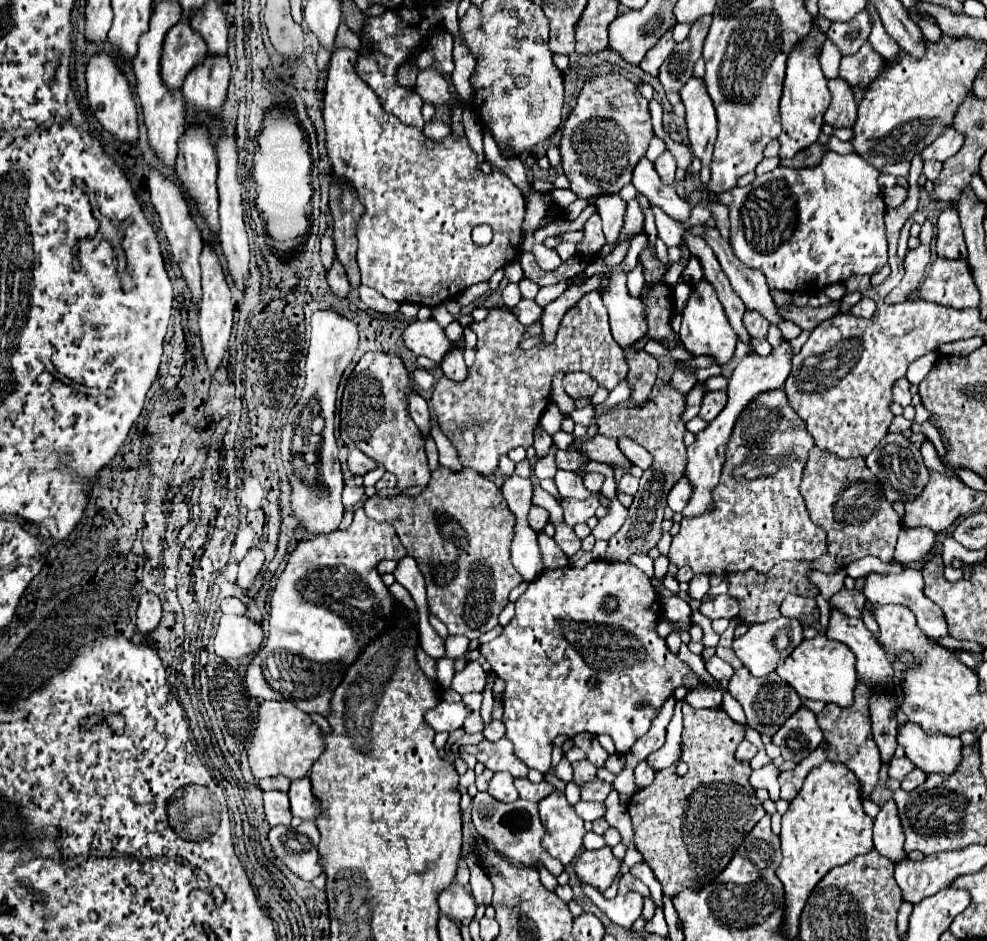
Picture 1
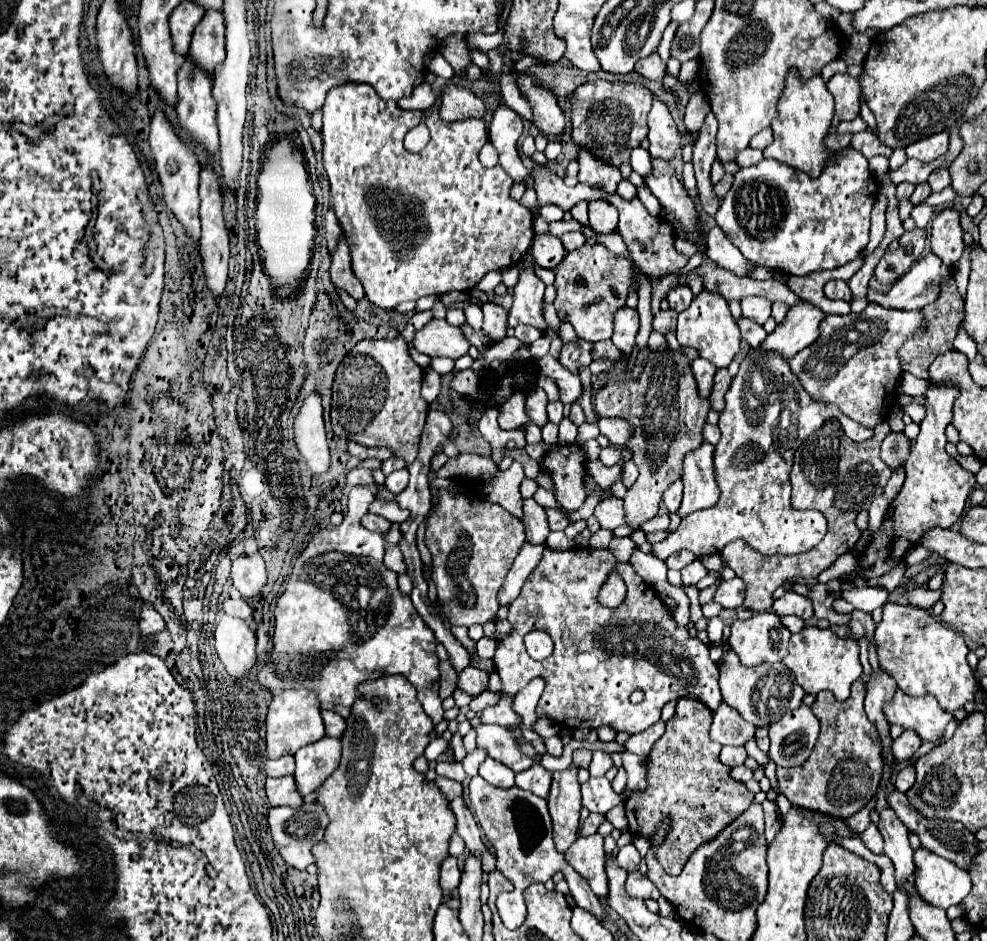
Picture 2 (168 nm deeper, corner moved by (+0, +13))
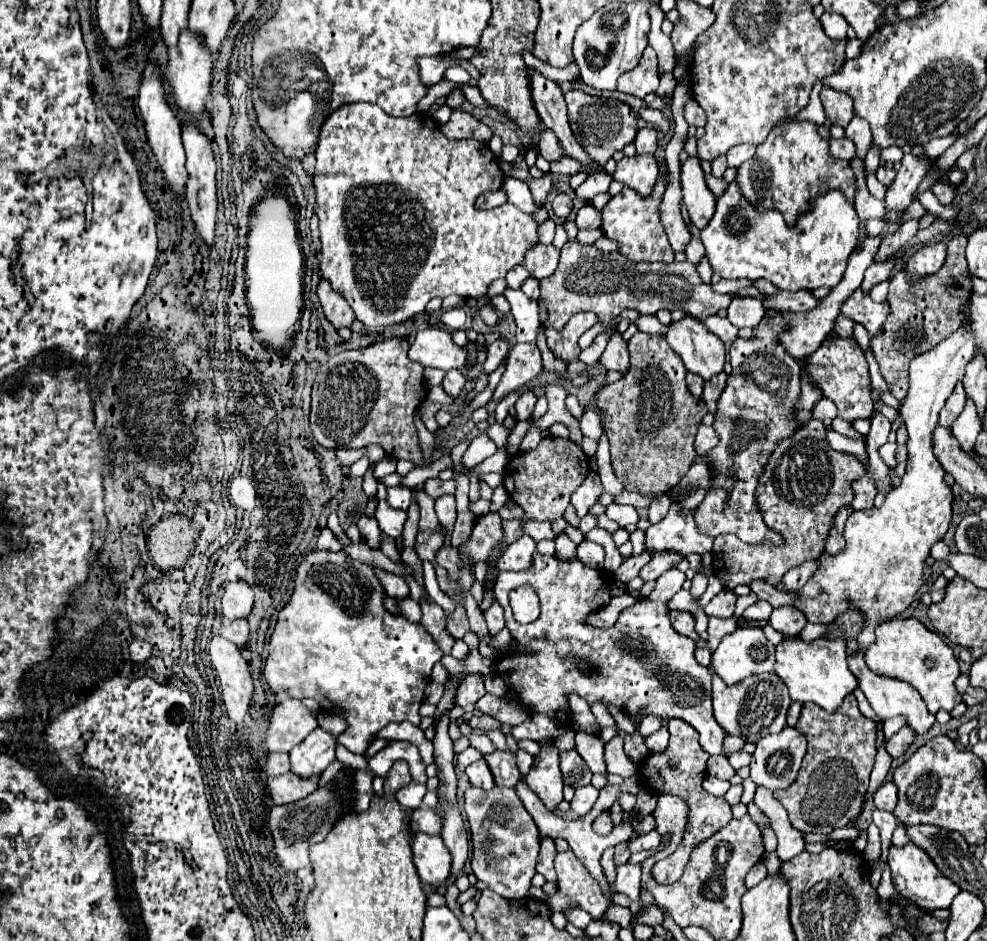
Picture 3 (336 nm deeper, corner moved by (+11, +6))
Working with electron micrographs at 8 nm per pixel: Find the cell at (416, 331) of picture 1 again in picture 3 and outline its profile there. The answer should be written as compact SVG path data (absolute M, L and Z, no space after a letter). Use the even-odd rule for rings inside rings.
M428 327L416 333L416 339L408 351L408 357L424 367L438 367L444 371L462 369L466 351L452 341L452 333Z

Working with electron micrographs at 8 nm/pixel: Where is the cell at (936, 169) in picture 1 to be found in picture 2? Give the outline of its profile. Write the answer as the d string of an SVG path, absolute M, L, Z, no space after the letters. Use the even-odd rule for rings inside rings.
M939 168L939 170L931 172L931 176L929 176L927 182L931 184L933 192L941 192L943 188L947 188L951 184L951 178L949 178L949 172L945 168Z

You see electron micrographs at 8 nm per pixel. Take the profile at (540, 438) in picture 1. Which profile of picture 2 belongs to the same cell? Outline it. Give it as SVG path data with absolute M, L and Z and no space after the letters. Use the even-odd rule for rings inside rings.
M535 388L535 392L529 392L527 394L527 406L525 406L525 412L527 416L531 418L533 424L537 424L539 428L543 428L549 418L547 418L547 394L543 388Z

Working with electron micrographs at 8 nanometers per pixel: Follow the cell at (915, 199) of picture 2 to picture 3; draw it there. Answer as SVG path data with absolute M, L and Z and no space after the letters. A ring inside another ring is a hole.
M911 203L906 210L906 213L902 215L902 219L900 219L900 224L910 220L910 219L919 219L926 213L926 210L921 205L921 203Z

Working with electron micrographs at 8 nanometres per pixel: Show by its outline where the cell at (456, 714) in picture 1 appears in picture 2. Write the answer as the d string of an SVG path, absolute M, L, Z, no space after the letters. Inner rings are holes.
M355 486L349 494L349 510L339 526L319 530L307 544L307 548L295 560L293 572L287 580L285 592L275 606L275 632L273 648L269 650L267 664L257 672L261 686L271 692L287 688L307 688L319 698L321 708L333 710L343 718L349 716L349 708L357 698L357 684L383 674L403 674L415 688L423 710L431 716L433 724L443 720L443 700L439 698L439 658L435 654L437 640L427 628L425 620L415 612L411 598L397 586L397 574L383 564L387 546L401 544L403 532L399 524L391 524L387 532L371 532L361 526L375 494L367 486Z

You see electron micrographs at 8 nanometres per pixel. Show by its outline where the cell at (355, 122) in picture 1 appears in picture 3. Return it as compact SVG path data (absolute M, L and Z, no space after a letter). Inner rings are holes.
M352 103L352 105L344 105L344 107L340 107L340 109L336 109L336 111L324 121L324 125L322 125L322 131L320 131L320 143L318 143L318 151L316 151L316 173L314 173L314 187L316 187L316 215L320 217L320 239L322 239L322 251L320 251L320 255L322 255L322 257L320 257L320 275L322 275L322 279L326 279L326 281L332 285L332 289L334 289L336 293L340 293L340 295L350 303L350 307L352 307L356 319L358 319L360 323L364 323L366 327L386 327L386 325L404 323L404 321L412 319L414 315L422 313L424 307L426 307L426 303L428 303L432 297L448 297L448 295L452 295L452 293L454 293L454 295L460 295L460 297L484 297L488 285L490 285L494 279L506 277L506 273L508 273L512 267L516 267L516 265L520 265L520 263L524 261L524 255L528 253L528 249L532 249L534 245L538 245L538 223L534 221L532 215L522 213L518 207L512 207L512 203L504 203L504 205L500 205L500 207L496 207L496 209L488 209L488 211L474 209L474 201L476 201L478 193L498 191L498 189L502 187L502 183L504 183L504 171L500 171L500 159L490 151L490 147L488 147L486 143L480 143L480 141L474 141L474 139L468 139L468 141L450 141L450 139L446 139L446 137L440 133L438 127L434 127L434 123L436 123L436 121L434 121L428 113L414 113L412 117L390 117L390 115L386 115L386 113L384 113L380 107L376 107L376 105L370 105L370 103Z

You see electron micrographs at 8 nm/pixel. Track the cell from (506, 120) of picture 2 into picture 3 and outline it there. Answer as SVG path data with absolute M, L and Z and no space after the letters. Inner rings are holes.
M506 177L502 189L508 193L508 201L514 203L514 205L516 205L518 209L522 209L524 213L534 213L534 211L538 209L526 183L522 183L522 181L518 181L518 179L512 179L512 177Z

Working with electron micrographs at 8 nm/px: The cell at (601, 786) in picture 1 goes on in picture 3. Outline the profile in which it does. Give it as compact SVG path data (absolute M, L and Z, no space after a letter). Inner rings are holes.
M576 733L576 751L588 763L592 773L606 773L604 763L604 743L590 733Z

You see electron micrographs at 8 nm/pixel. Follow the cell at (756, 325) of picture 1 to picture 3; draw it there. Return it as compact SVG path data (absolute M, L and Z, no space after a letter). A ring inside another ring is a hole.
M736 297L728 305L728 321L734 327L756 327L764 317L764 305L754 297Z

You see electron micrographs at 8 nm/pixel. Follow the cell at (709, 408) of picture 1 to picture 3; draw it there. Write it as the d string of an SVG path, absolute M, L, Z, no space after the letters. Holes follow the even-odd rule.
M720 373L716 377L712 377L710 381L704 383L704 393L702 393L702 399L708 403L708 411L710 413L716 413L716 405L718 405L718 397L722 395L724 387L726 387L726 373Z

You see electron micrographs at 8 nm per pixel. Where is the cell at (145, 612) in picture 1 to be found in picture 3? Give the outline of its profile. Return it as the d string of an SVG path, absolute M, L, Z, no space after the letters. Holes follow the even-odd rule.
M134 639L130 645L130 659L132 663L146 663L152 657L152 645L142 639Z

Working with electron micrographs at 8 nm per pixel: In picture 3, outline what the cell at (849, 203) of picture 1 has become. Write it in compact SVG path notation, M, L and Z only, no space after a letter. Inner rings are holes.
M730 183L726 193L716 203L716 213L712 221L700 231L702 243L706 247L706 257L714 271L722 275L722 279L768 279L782 291L800 291L800 289L816 289L820 285L834 287L846 269L848 255L854 251L858 243L858 227L860 219L852 203L844 199L840 191L828 191L824 197L812 201L812 211L798 217L794 227L784 223L784 217L774 211L756 211L738 191L736 183Z

